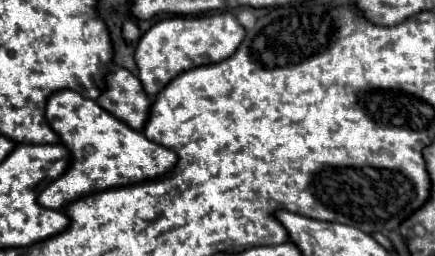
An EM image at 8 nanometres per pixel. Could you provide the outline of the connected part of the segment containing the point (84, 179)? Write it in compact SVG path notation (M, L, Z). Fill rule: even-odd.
M70 89L58 91L48 99L46 119L60 135L60 141L72 151L70 169L52 181L38 197L38 203L48 209L60 211L92 193L160 179L168 175L178 161L178 155L172 149L150 141L142 131L128 127L124 121L102 109L96 101Z

